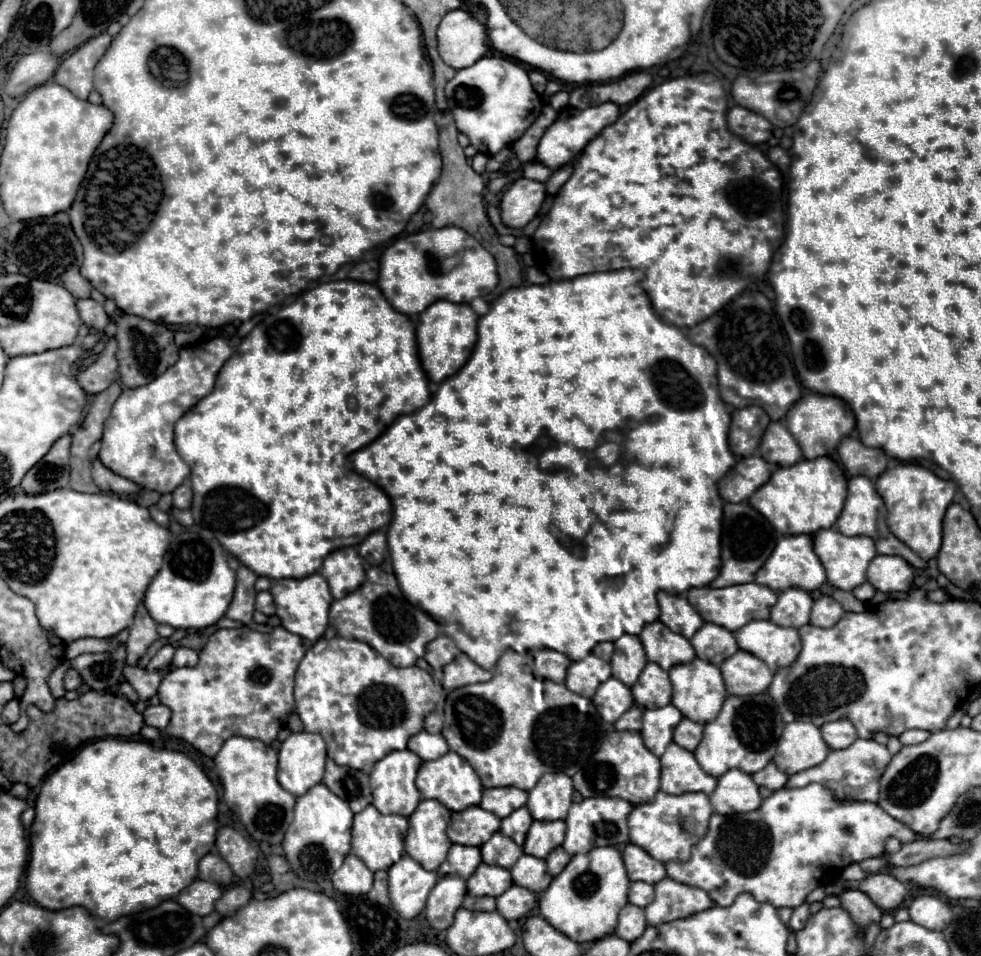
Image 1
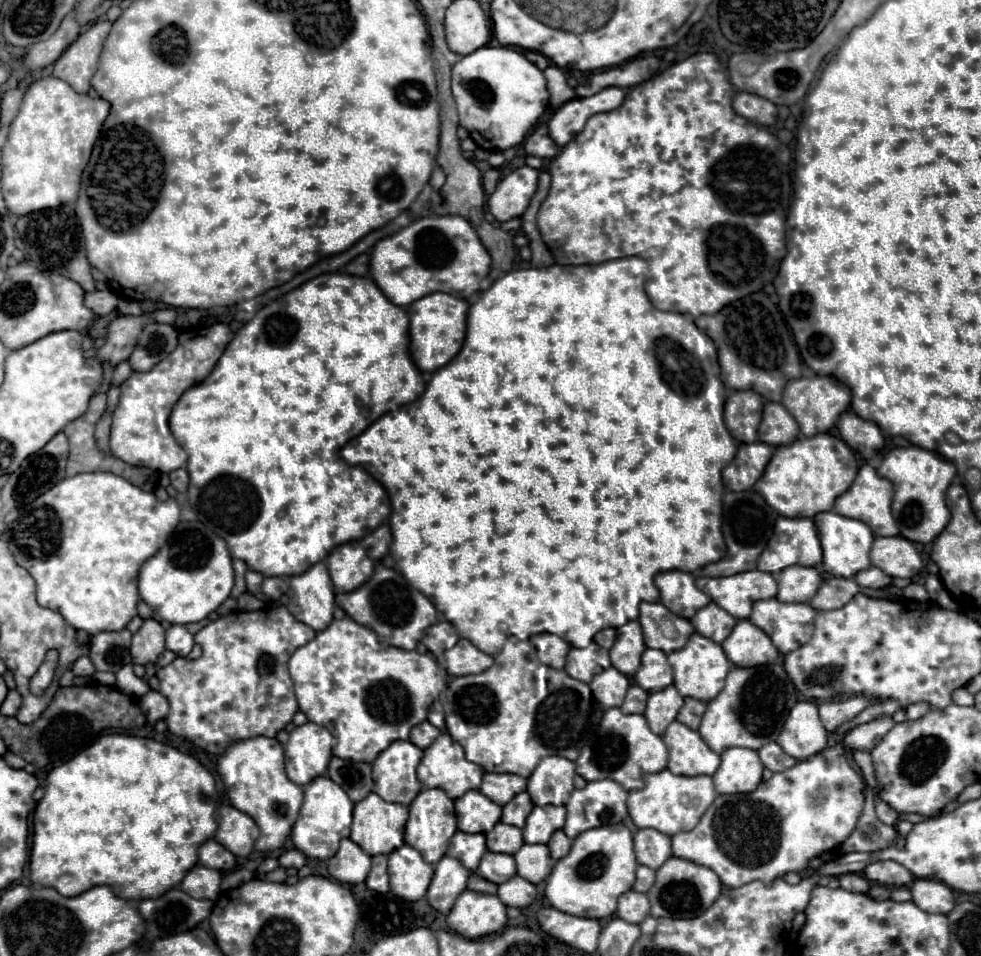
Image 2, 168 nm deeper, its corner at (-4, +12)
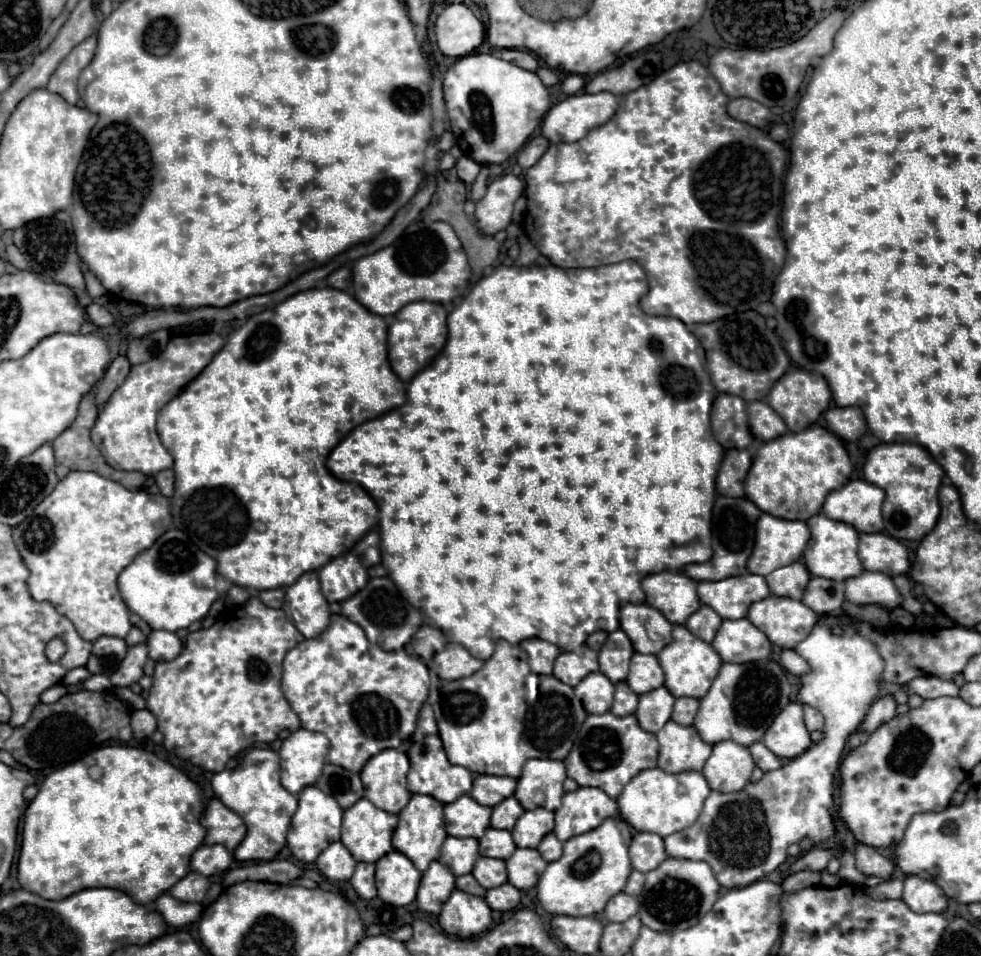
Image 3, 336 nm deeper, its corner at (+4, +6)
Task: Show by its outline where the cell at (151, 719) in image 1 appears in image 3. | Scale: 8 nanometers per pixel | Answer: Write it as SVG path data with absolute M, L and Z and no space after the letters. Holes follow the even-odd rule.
M134 710L132 712L132 730L134 730L134 736L140 740L140 738L150 738L156 730L156 718L150 710Z

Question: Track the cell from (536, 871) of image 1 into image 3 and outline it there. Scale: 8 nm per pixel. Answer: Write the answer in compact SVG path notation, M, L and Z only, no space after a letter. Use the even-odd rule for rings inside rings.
M518 848L508 860L506 860L506 868L508 868L508 882L512 886L516 886L518 890L528 890L534 888L540 874L546 870L546 862L540 858L538 850L524 850Z

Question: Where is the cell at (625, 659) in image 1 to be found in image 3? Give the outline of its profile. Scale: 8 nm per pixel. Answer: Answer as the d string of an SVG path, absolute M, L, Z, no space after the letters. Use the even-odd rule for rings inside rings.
M614 630L608 634L602 650L600 650L600 672L608 676L614 684L626 680L628 666L632 658L632 642L622 630Z

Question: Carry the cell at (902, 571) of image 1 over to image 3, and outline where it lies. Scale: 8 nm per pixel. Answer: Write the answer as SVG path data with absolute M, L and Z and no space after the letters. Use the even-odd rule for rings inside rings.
M860 534L858 556L864 570L870 572L900 576L910 570L906 548L888 534Z

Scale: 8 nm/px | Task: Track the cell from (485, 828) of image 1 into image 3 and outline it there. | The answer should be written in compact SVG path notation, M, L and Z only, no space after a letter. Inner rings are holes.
M464 794L456 802L444 806L446 832L456 838L482 838L484 830L490 826L490 814L492 808Z

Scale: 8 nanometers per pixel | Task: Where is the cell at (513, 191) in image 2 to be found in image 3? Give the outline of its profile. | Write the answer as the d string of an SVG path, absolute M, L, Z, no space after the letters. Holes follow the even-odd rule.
M514 174L496 178L488 186L486 196L476 204L478 228L488 236L504 230L512 222L514 202L522 196L522 192L524 192L522 178Z

